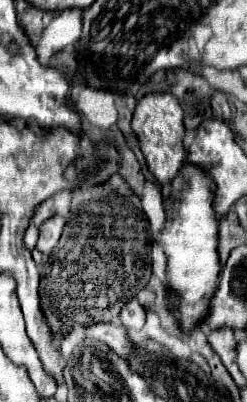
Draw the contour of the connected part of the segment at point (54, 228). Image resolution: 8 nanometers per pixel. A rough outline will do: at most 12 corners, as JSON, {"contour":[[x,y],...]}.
{"contour":[[51,216],[39,226],[37,250],[45,256],[61,238],[63,216]]}

